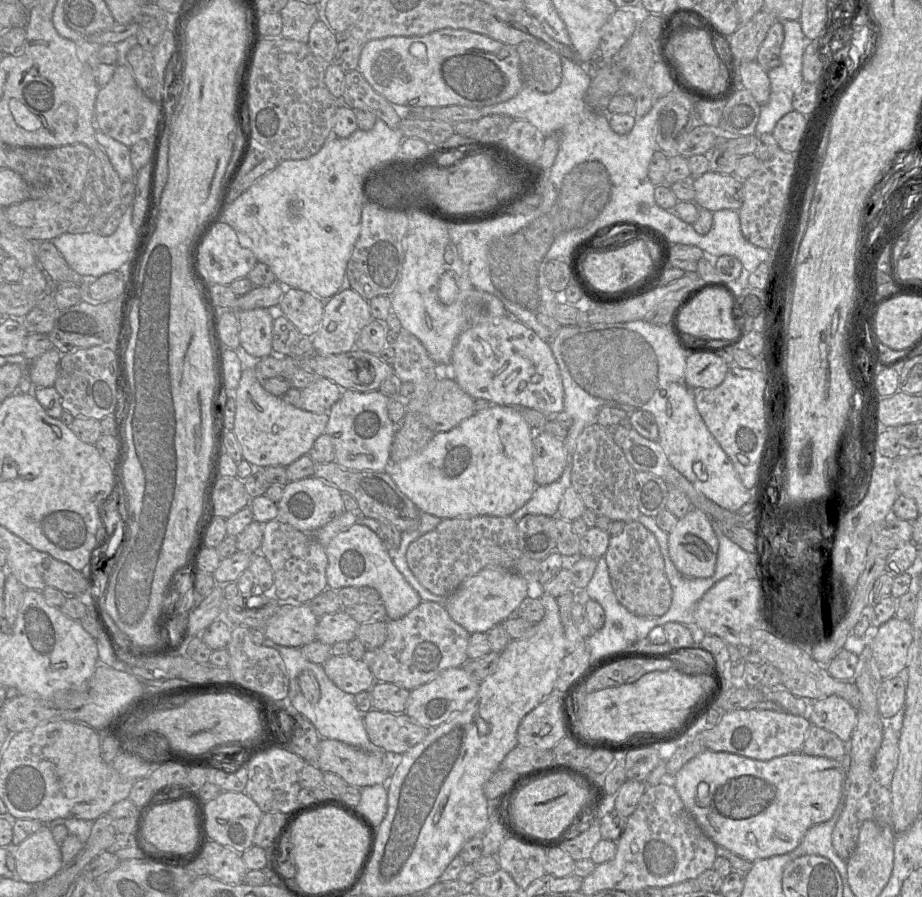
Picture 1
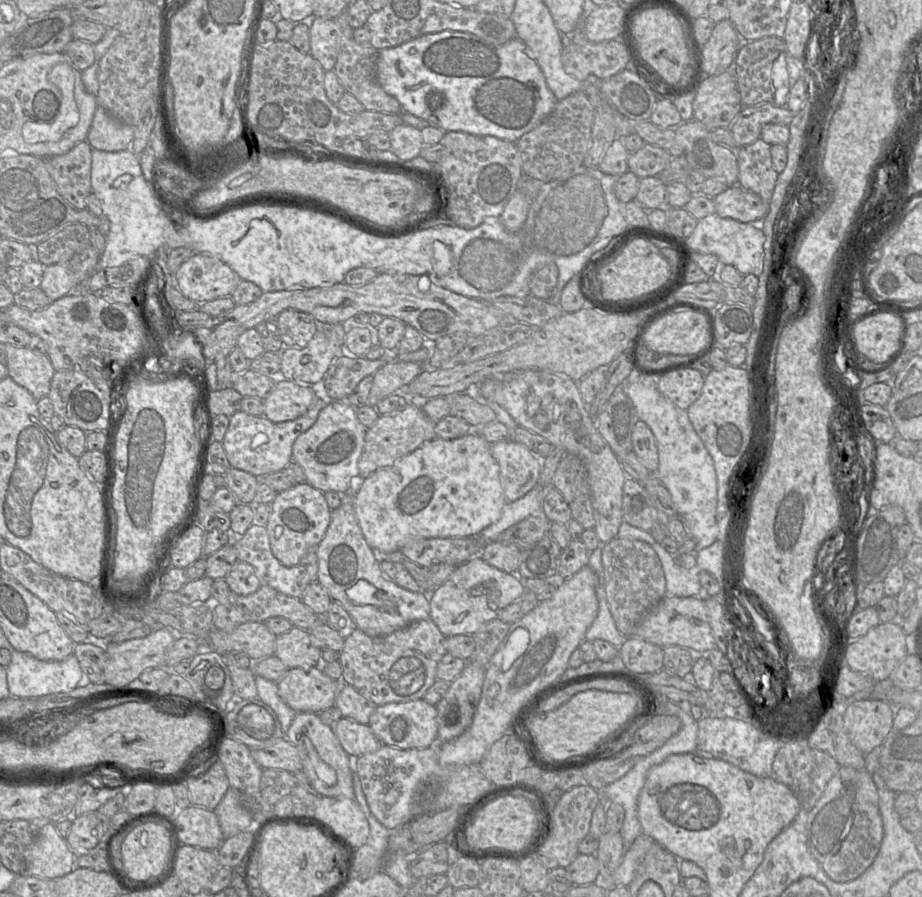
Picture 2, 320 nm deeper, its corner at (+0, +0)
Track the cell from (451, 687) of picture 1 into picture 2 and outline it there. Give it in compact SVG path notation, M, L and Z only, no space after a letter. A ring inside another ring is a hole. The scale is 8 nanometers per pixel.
M424 699L377 706L368 725L382 745L398 749L425 749L438 743L436 705L431 705Z

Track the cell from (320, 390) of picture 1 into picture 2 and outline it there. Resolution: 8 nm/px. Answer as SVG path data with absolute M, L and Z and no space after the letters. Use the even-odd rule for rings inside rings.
M278 378L264 399L264 416L274 423L304 415L319 397L319 386Z

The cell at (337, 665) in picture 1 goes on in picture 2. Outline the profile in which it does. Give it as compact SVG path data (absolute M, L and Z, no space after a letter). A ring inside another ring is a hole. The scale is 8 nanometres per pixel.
M292 668L277 682L279 697L296 713L319 713L334 706L342 681L328 677L320 668Z

